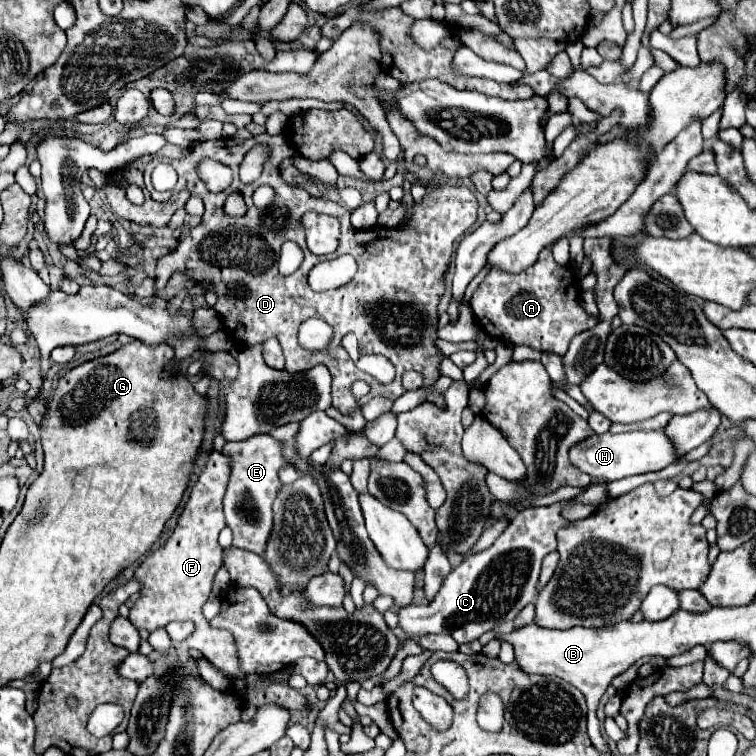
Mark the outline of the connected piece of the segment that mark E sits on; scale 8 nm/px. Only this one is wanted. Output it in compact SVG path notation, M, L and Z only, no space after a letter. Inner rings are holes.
M259 434L241 442L227 442L221 450L231 458L231 478L223 498L225 520L233 532L233 548L241 548L253 554L263 554L265 544L273 528L273 500L281 488L277 470L289 466L283 460L283 444L273 440L269 434Z

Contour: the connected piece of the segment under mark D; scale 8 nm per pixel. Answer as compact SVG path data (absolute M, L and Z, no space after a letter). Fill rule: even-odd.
M259 134L249 140L239 140L239 138L207 140L195 146L187 158L171 160L171 166L177 170L179 176L173 192L179 192L183 186L193 196L201 196L205 202L205 214L197 228L191 228L185 238L179 238L175 250L171 250L169 254L157 260L155 266L157 288L163 288L165 278L169 278L173 272L185 272L189 278L193 278L195 284L201 284L205 290L213 290L217 294L215 310L223 322L225 334L229 330L237 346L251 348L263 342L265 338L275 336L283 346L287 358L287 366L285 366L287 372L305 372L317 364L325 364L333 378L331 400L333 406L341 412L351 412L375 396L397 400L401 394L405 394L405 388L401 386L401 378L409 370L415 370L423 376L423 388L431 388L441 376L439 362L443 360L443 354L435 346L437 304L445 292L443 276L447 274L451 262L453 242L461 234L465 234L477 220L475 194L467 186L445 182L439 188L429 190L421 202L415 202L407 226L395 226L395 228L379 226L375 228L375 232L363 232L363 230L349 232L349 214L345 212L343 206L327 202L323 198L313 198L305 190L291 188L283 182L279 174L279 162L287 156L293 156L293 146L285 140L283 134L279 136ZM255 144L267 144L269 158L263 164L261 178L245 186L239 182L237 170L247 150ZM205 158L213 158L221 164L227 164L235 172L233 184L225 192L213 194L205 190L205 184L201 182L199 174L191 174L191 168L195 168ZM261 184L269 184L277 194L273 206L267 206L263 210L257 208L251 200L253 192ZM235 190L245 190L245 202L249 210L243 218L229 218L223 212L225 198ZM309 210L327 212L341 220L343 234L337 252L329 256L317 256L309 252L305 244L305 230L301 228L301 216ZM289 240L303 250L305 262L297 268L295 274L281 276L277 270L279 250L281 244ZM341 254L353 254L353 258L357 260L359 268L353 280L331 292L309 290L307 284L309 270L315 264L323 260L339 258ZM307 318L321 318L327 324L331 324L335 336L327 350L313 354L299 346L297 330L299 324ZM347 332L353 332L357 336L361 354L381 354L395 364L393 382L379 384L373 376L357 370L357 366L351 362L351 358L341 346L341 338ZM355 380L365 380L371 386L369 396L361 400L353 398L351 384Z

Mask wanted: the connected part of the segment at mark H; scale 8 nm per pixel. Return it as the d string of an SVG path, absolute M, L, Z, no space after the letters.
M663 430L657 432L627 432L627 434L595 434L579 444L575 444L569 452L573 466L581 472L589 474L591 478L607 478L607 480L621 480L633 474L647 474L659 472L669 464L679 462L683 456L673 448L673 442L665 436Z

